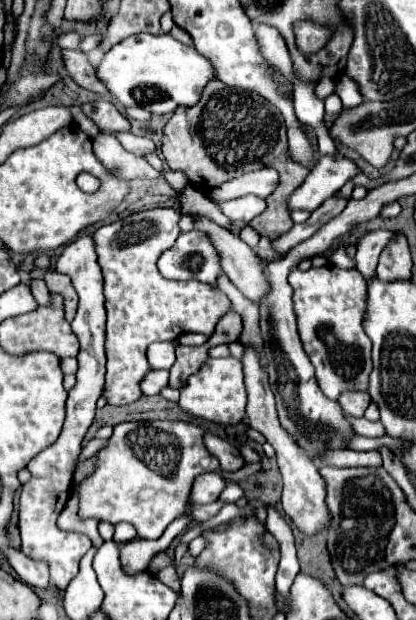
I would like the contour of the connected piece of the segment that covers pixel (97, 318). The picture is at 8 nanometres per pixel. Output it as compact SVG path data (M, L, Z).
M82 233L74 243L70 243L60 259L56 261L56 271L66 273L72 279L72 285L80 297L76 317L72 321L72 331L76 333L80 341L80 353L78 353L78 373L76 373L76 387L68 393L66 401L66 421L64 429L54 445L38 453L30 463L28 469L32 473L32 479L22 485L20 493L20 533L22 533L22 553L36 561L46 561L50 567L50 583L54 583L58 589L66 589L68 583L78 575L80 559L86 555L86 551L92 547L92 541L88 535L62 531L56 525L58 515L64 509L64 503L70 497L70 483L76 469L76 461L82 453L82 439L88 431L88 427L94 421L96 413L96 401L102 393L104 375L106 375L106 353L104 353L104 339L106 339L106 309L104 309L104 283L100 265L96 261L94 241L90 233Z

